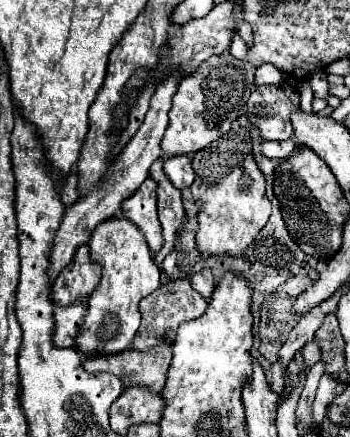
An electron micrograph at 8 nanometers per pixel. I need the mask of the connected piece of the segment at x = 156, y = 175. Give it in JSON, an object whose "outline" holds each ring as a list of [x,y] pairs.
{"outline":[[[157,159],[153,163],[149,175],[159,183],[157,209],[159,209],[159,221],[163,227],[163,245],[155,253],[153,259],[161,267],[161,263],[165,261],[165,255],[169,255],[169,251],[173,251],[173,243],[177,243],[177,235],[179,235],[181,227],[187,225],[187,213],[183,209],[181,191],[175,189],[173,183],[169,183],[167,175],[163,173],[163,159]]]}

